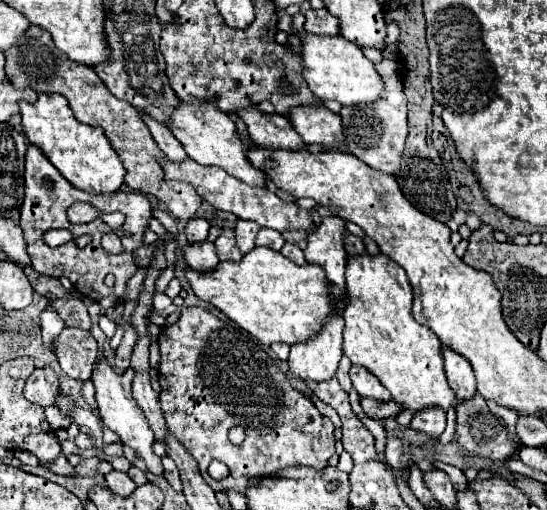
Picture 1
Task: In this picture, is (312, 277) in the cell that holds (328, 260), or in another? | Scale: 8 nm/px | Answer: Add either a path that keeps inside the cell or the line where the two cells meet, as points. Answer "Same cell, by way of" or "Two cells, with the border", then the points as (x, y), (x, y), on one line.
Two cells, with the border (306, 263), (317, 265), (324, 270), (329, 283), (329, 294), (331, 294), (335, 302), (339, 302), (345, 296)

